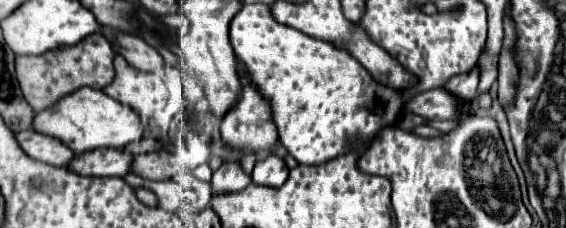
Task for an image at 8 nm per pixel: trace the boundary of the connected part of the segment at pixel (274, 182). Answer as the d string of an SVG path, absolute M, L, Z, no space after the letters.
M269 154L263 160L257 160L257 164L253 168L253 174L251 174L255 184L271 186L271 188L283 186L287 176L289 176L289 168L287 168L285 160L275 156L275 154Z

